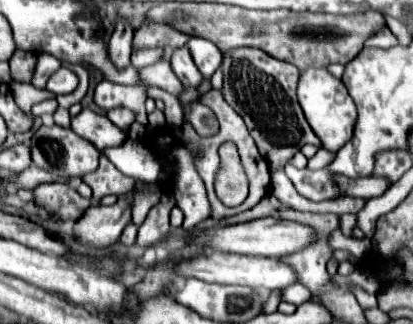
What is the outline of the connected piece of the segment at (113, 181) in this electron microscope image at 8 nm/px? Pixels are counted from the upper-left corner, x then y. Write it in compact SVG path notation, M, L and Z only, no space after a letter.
M101 155L99 167L93 173L85 173L81 181L85 181L93 189L93 201L97 203L101 197L111 195L111 193L127 195L129 191L135 189L135 183L137 183L131 177L123 177L121 171L105 155Z

